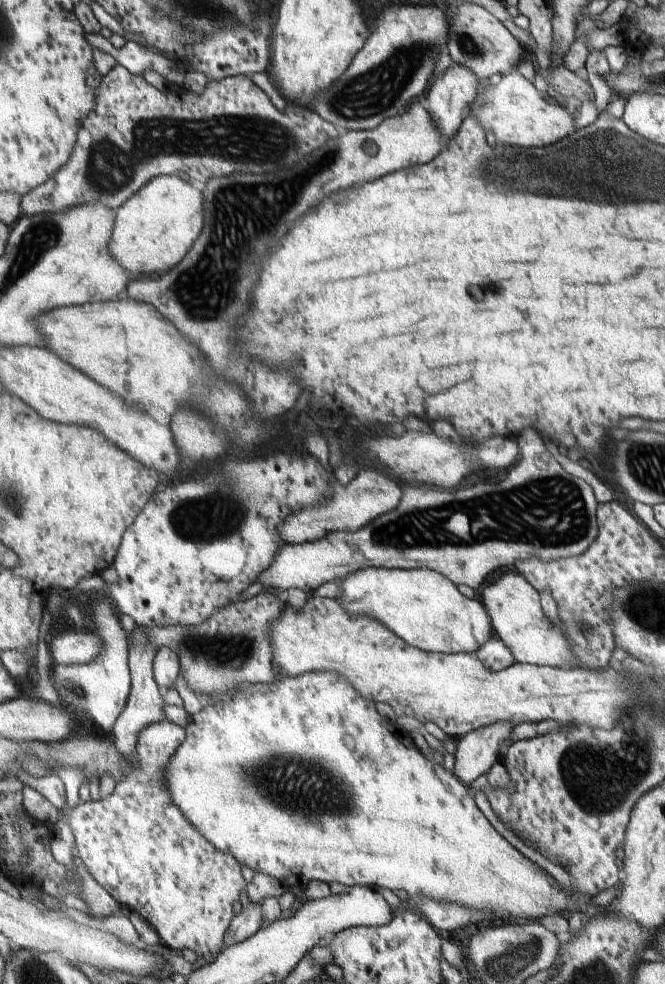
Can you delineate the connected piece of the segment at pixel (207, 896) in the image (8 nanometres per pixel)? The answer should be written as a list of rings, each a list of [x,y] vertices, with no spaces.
[[[167,719],[146,726],[136,744],[134,770],[117,782],[114,792],[104,800],[60,809],[59,820],[66,821],[72,829],[76,838],[75,856],[82,860],[96,882],[106,888],[121,906],[138,912],[158,932],[167,947],[175,951],[190,949],[200,960],[214,961],[223,946],[227,945],[228,930],[234,916],[232,906],[240,898],[240,892],[246,891],[246,882],[242,878],[238,859],[219,850],[202,831],[194,827],[176,806],[172,792],[168,790],[167,770],[176,750],[186,739],[185,728]]]

